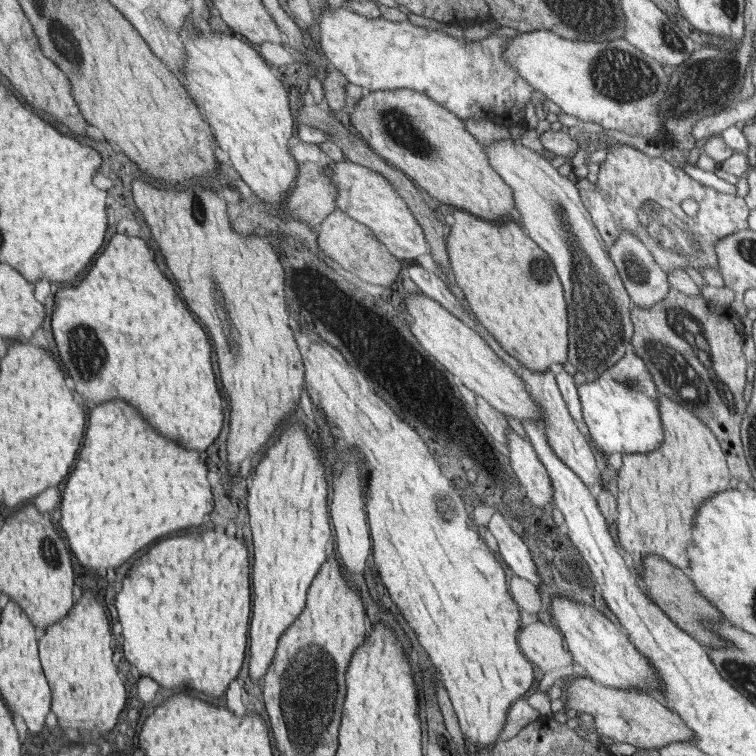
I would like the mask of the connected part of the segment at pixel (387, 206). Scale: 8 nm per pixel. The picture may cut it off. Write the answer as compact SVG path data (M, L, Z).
M348 160L334 162L334 166L326 168L325 172L338 189L336 208L372 229L377 240L380 240L400 261L415 260L422 254L430 253L424 229L416 221L404 198L384 175Z

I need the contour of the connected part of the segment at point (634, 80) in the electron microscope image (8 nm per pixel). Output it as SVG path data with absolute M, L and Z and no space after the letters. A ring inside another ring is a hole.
M546 30L524 32L510 37L506 44L505 58L523 79L529 81L534 90L548 96L568 116L574 116L585 124L595 121L606 130L620 130L630 136L641 136L658 143L664 143L664 138L669 136L664 123L658 119L658 104L668 96L669 77L660 62L642 54L624 37L594 42L570 40Z

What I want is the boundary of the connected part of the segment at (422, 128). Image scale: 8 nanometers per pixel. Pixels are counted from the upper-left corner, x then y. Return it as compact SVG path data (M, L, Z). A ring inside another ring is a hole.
M398 89L398 90L380 90L371 91L368 95L363 96L355 105L354 112L349 114L350 122L353 124L357 130L362 134L362 138L376 151L382 158L384 158L388 163L394 165L396 168L404 171L412 182L416 182L418 186L421 186L430 194L430 196L436 198L440 202L443 202L450 207L457 207L459 210L466 210L468 213L472 213L475 216L485 219L486 221L492 222L504 222L508 219L516 220L516 197L514 196L513 188L506 181L502 179L500 173L492 165L492 161L489 159L488 153L485 151L484 146L478 144L478 140L464 128L462 120L457 114L452 114L446 110L445 105L441 105L433 98L422 94L421 92L416 92L412 89Z

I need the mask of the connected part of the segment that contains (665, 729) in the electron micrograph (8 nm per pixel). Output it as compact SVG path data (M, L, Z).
M586 675L579 678L565 678L567 682L566 707L578 712L586 713L594 719L598 733L609 736L615 742L628 742L637 748L657 749L665 748L670 742L692 743L694 732L686 727L682 718L668 709L656 697L637 690L617 690L609 688Z

